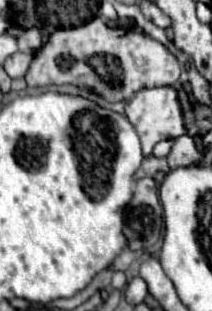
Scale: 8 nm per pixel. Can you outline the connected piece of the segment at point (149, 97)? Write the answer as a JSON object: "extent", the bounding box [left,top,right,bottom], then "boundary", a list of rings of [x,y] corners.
{"extent":[125,87,185,155],"boundary":[[[173,87],[141,89],[141,93],[127,103],[125,115],[137,129],[145,155],[153,151],[157,141],[185,133],[181,105]]]}

